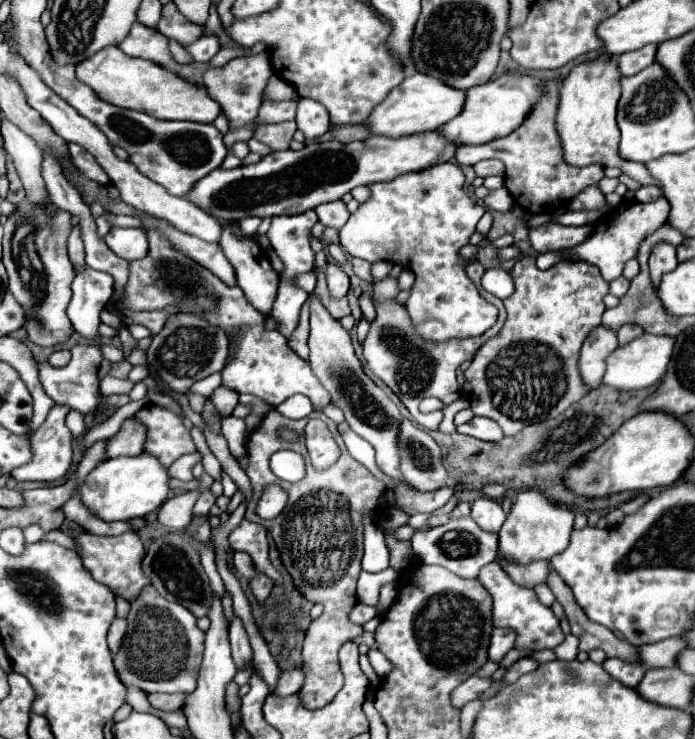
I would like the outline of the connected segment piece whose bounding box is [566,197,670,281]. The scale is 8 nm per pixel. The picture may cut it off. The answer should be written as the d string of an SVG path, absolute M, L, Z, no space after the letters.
M660 197L658 201L652 203L640 203L640 201L622 201L618 207L612 207L606 215L602 215L596 223L596 233L592 233L584 243L580 243L574 249L566 249L570 259L584 259L588 263L594 263L602 277L606 281L618 279L622 275L624 263L634 259L638 253L638 247L642 243L642 239L646 239L648 235L652 235L660 225L666 223L670 213L670 203Z

